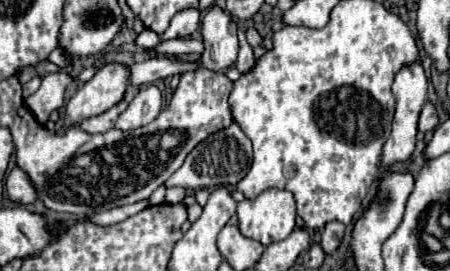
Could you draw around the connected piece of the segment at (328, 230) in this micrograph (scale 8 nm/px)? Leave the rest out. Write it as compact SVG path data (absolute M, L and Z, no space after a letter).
M329 222L321 234L321 248L327 254L333 254L341 244L343 234L345 234L345 226L341 222Z

